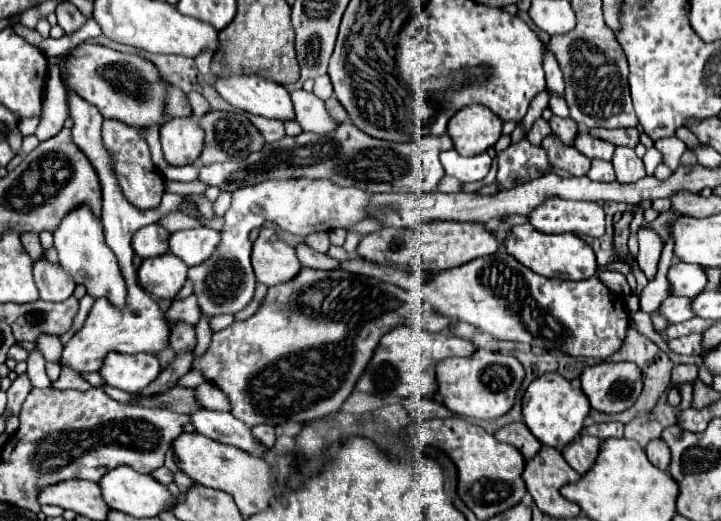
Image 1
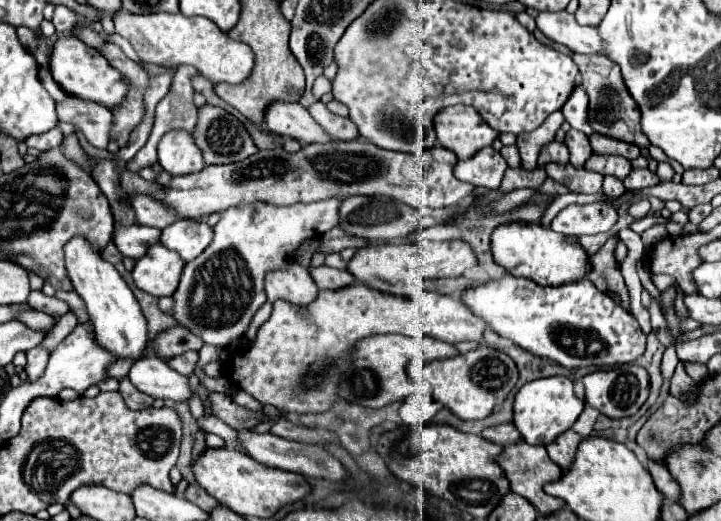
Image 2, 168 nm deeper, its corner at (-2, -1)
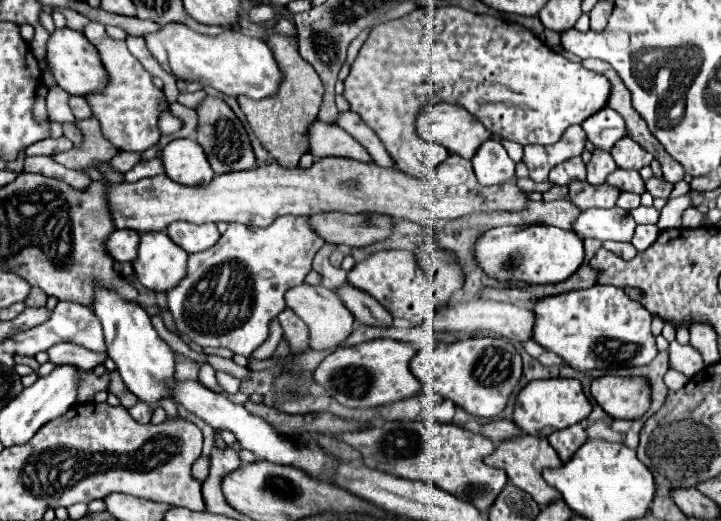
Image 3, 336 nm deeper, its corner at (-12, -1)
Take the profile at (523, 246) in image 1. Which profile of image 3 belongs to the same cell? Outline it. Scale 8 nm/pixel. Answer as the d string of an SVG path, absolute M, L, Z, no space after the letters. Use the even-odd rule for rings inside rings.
M500 226L484 232L476 246L478 266L492 278L502 282L526 282L526 284L556 284L570 278L584 262L584 244L572 230L554 226Z

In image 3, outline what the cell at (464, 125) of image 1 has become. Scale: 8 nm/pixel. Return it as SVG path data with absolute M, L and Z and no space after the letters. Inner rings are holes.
M428 104L416 120L416 130L424 140L440 144L440 146L448 148L450 154L458 154L466 160L470 160L476 154L476 150L486 140L492 138L492 134L486 130L486 126L476 116L472 116L468 110L464 110L462 106L456 106L456 104Z

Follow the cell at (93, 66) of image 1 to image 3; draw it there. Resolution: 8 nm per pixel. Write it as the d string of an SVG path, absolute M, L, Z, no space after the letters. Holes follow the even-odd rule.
M62 28L56 30L48 40L48 66L62 90L74 96L86 96L100 92L108 84L108 74L104 70L104 64L100 62L100 56L96 54L96 48L84 38L82 32Z

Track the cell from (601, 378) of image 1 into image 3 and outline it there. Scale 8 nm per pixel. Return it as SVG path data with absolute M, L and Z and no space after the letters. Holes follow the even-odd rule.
M600 376L592 382L594 400L612 416L624 420L640 418L652 404L652 390L640 376Z

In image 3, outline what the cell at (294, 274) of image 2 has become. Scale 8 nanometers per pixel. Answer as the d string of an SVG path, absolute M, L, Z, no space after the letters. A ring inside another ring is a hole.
M304 282L288 290L284 298L286 298L286 306L290 306L310 328L310 348L314 350L334 348L352 332L354 316L348 312L348 308L340 302L340 298L332 290L324 286L310 286Z

